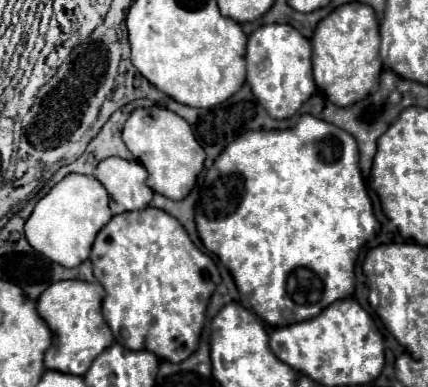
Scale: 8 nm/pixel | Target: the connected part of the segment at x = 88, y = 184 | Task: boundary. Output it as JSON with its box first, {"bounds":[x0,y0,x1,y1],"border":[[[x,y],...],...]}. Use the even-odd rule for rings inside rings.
{"bounds":[23,175,111,267],"border":[[[65,175],[43,199],[37,201],[23,231],[27,243],[31,243],[37,253],[63,267],[77,267],[89,257],[95,235],[111,217],[109,195],[99,179],[89,175]]]}

